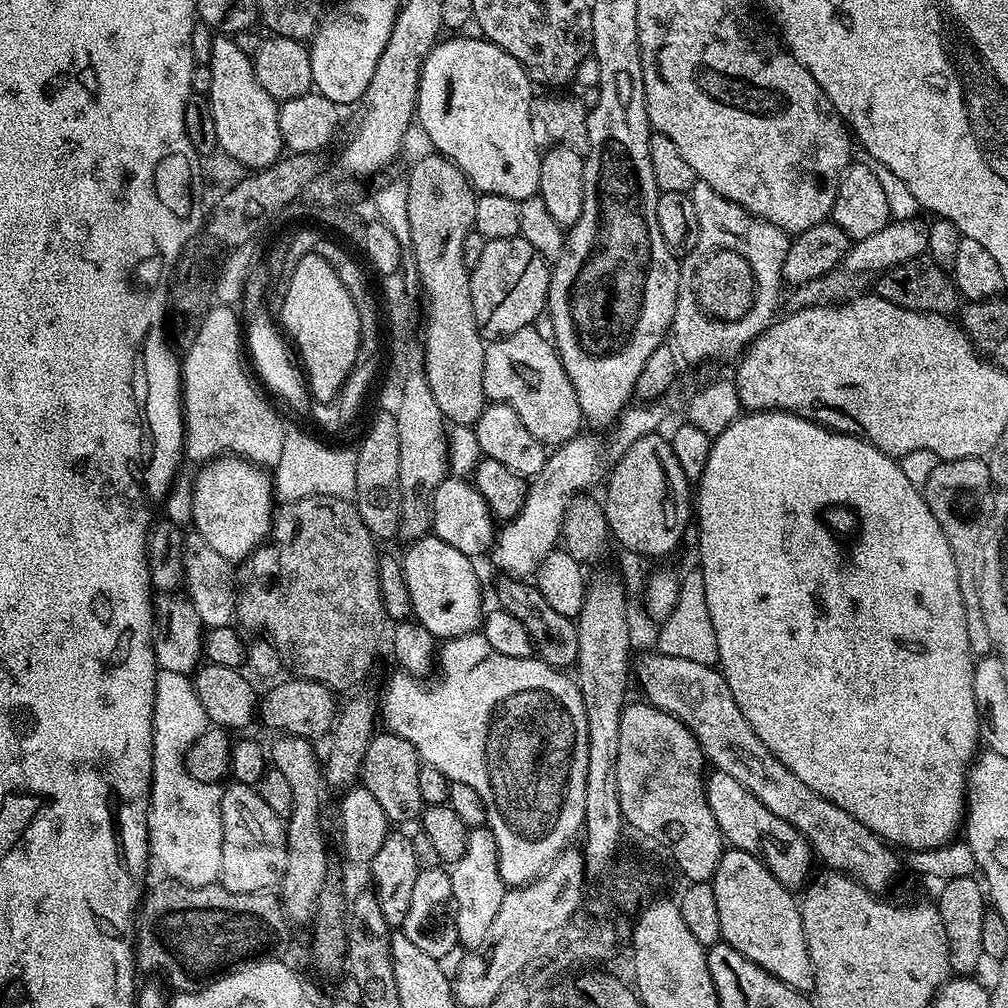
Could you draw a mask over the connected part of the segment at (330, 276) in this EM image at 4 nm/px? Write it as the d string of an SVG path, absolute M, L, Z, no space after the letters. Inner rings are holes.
M316 251L306 254L288 273L288 285L282 288L285 302L278 311L278 320L298 353L311 399L330 403L342 390L360 349L358 310L354 298L350 298L350 290L346 290L342 278L334 274L334 266Z

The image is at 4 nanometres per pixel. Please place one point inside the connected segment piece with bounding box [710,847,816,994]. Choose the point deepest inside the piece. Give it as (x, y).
(758, 916)

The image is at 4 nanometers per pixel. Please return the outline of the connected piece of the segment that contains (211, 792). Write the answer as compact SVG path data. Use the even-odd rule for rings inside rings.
M159 670L154 682L154 714L152 715L152 790L148 794L148 850L151 859L169 880L176 880L187 888L201 888L217 883L222 866L222 806L220 784L207 784L190 778L184 765L184 755L194 741L210 727L206 710L198 702L192 676L174 670Z

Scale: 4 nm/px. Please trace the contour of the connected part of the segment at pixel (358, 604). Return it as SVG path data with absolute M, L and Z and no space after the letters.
M307 496L306 498L302 498L301 500L289 500L287 502L281 503L279 507L275 509L274 515L272 517L272 530L267 540L264 541L263 544L260 545L259 548L256 549L255 552L252 553L250 557L250 565L252 564L252 568L248 568L243 573L242 571L239 573L238 580L238 620L241 620L242 623L245 624L248 628L261 628L263 635L267 637L267 639L271 640L273 647L278 650L278 654L280 655L281 660L284 661L285 669L294 671L293 673L299 674L303 679L313 680L314 682L318 682L319 684L325 684L326 687L335 690L337 693L344 692L347 693L349 690L347 688L352 688L355 684L360 684L364 680L364 675L367 674L368 671L372 668L372 659L376 656L376 643L380 640L380 627L383 624L386 624L386 617L384 614L384 607L382 606L382 596L380 594L380 587L378 586L378 551L376 552L376 547L378 547L377 541L370 534L370 530L366 530L366 522L362 522L362 518L358 514L358 510L356 509L355 503L351 499L345 498L343 496Z

